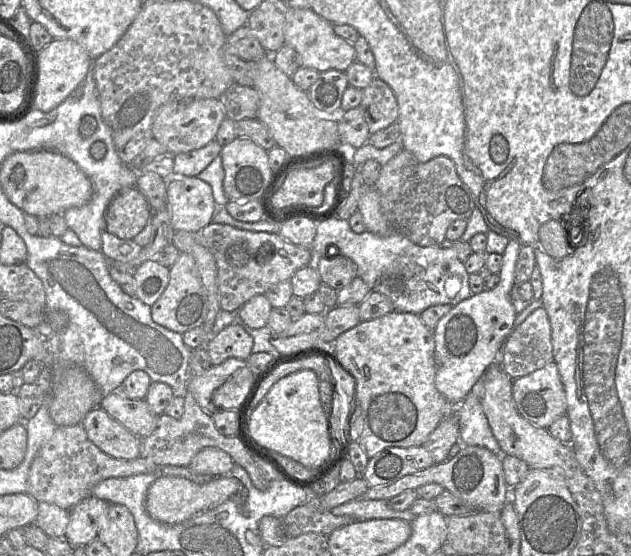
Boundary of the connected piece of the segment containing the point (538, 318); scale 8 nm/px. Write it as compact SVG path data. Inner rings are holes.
M543 307L514 327L504 341L500 365L512 379L526 376L552 361L551 328Z

